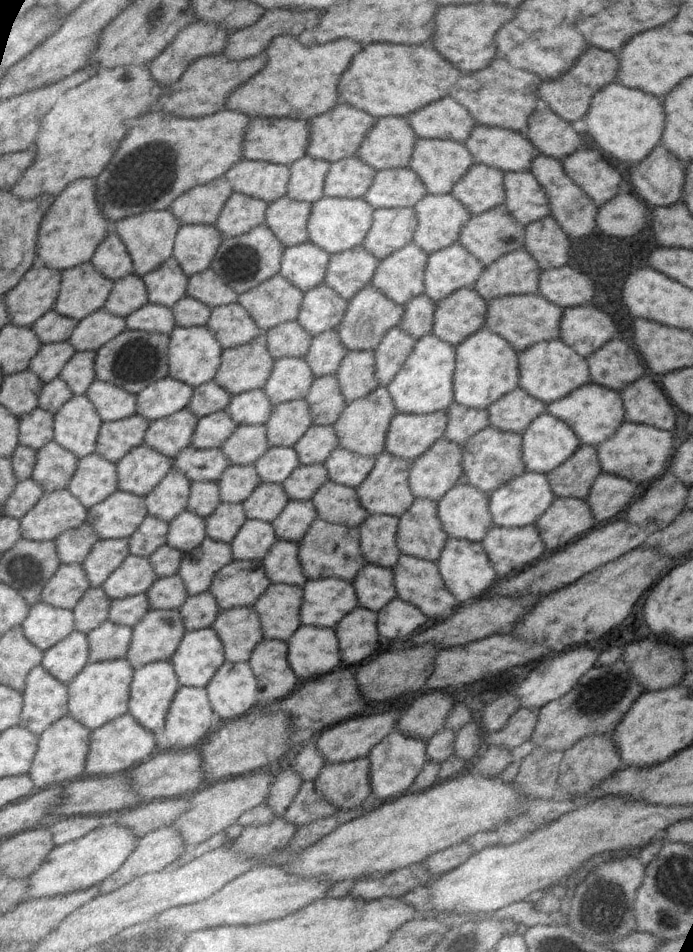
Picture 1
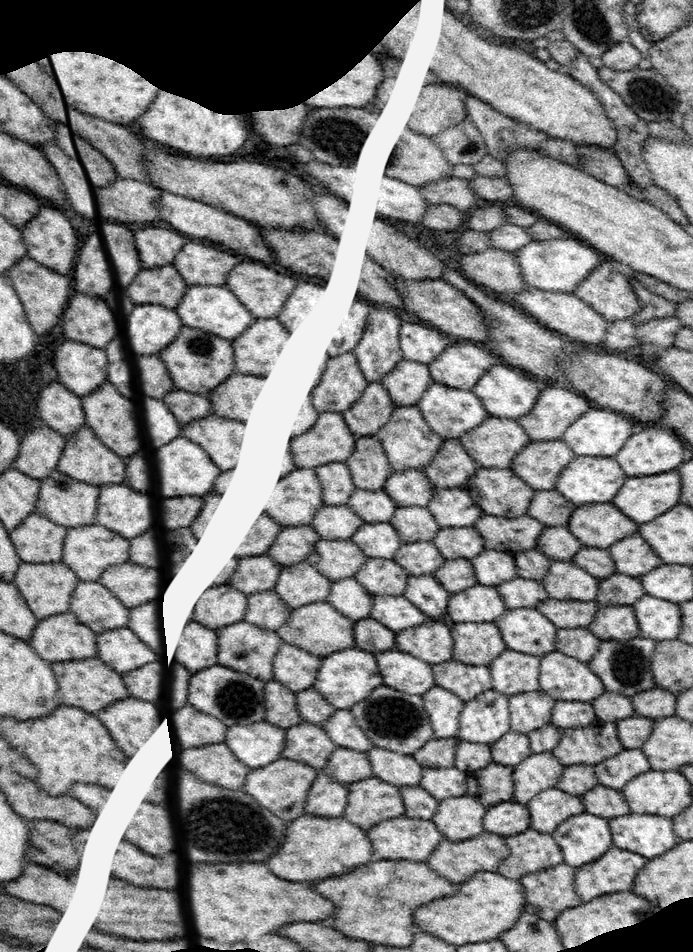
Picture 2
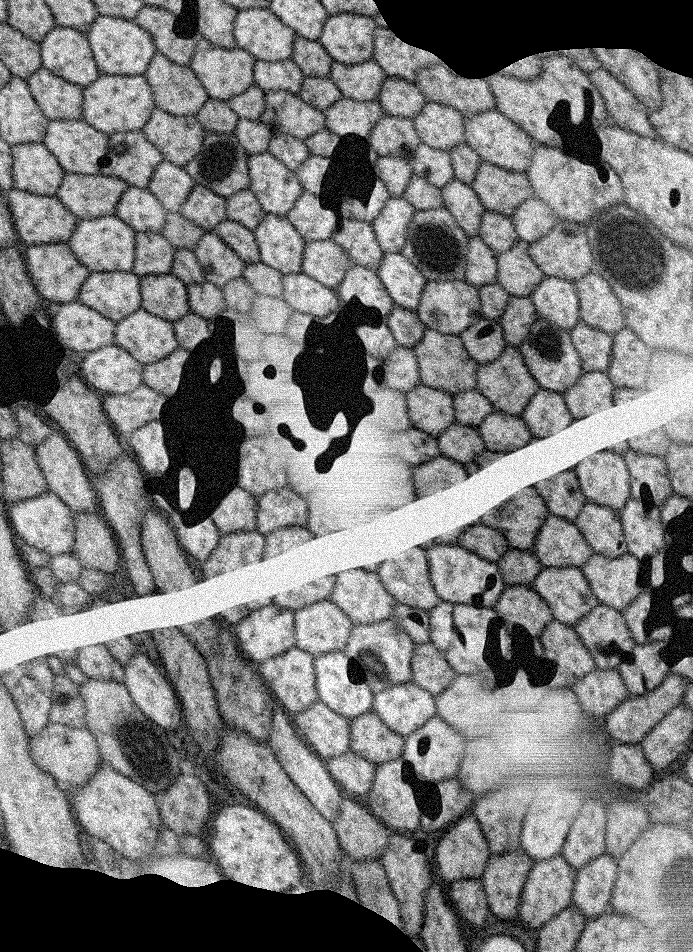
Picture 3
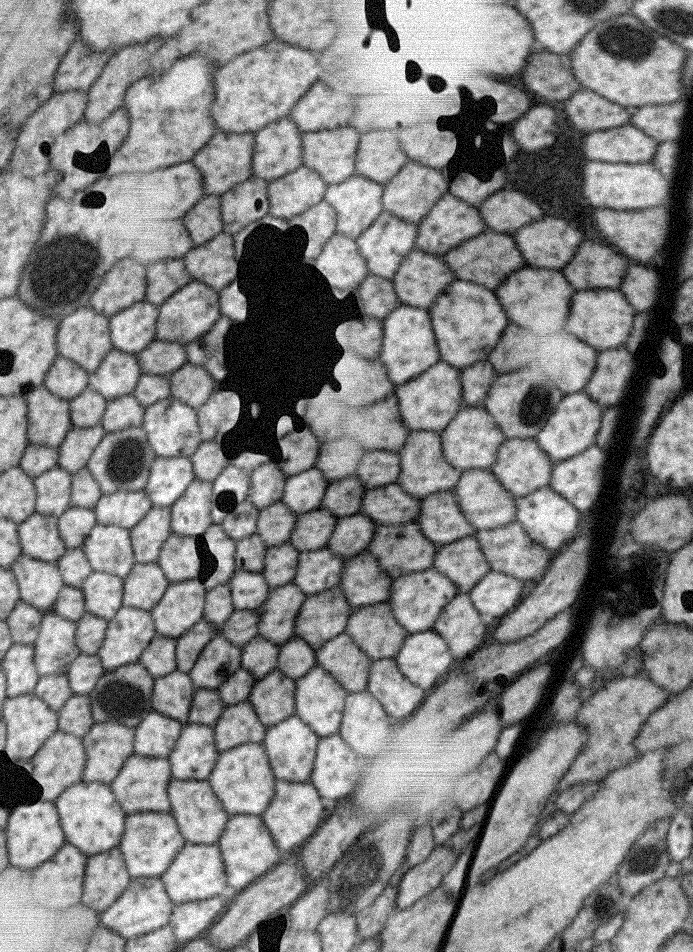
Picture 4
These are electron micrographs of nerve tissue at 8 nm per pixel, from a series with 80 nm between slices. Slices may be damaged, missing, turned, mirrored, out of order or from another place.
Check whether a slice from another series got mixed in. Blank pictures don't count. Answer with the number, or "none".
none

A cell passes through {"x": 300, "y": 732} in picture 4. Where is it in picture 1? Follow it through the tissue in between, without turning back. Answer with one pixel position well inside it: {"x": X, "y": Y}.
{"x": 153, "y": 688}

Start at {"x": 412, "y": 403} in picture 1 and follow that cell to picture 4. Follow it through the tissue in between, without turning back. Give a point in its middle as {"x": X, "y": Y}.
{"x": 409, "y": 350}

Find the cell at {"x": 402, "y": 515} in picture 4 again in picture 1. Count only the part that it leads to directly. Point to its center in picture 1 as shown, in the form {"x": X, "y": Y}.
{"x": 336, "y": 503}

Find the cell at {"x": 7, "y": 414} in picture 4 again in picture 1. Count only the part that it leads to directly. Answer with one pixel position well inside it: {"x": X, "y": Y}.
{"x": 36, "y": 294}

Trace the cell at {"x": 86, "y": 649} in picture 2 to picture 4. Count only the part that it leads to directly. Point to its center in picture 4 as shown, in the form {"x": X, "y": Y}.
{"x": 278, "y": 150}

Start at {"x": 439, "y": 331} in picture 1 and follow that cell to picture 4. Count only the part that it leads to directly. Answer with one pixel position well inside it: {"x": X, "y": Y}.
{"x": 423, "y": 275}

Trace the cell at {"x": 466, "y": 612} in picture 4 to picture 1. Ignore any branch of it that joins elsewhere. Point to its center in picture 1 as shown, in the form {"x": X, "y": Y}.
{"x": 358, "y": 634}

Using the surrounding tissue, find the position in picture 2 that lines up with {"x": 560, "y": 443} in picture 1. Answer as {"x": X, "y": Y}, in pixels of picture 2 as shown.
{"x": 148, "y": 327}

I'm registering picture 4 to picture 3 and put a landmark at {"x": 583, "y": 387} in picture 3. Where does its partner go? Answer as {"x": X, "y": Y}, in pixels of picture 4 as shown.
{"x": 198, "y": 277}

